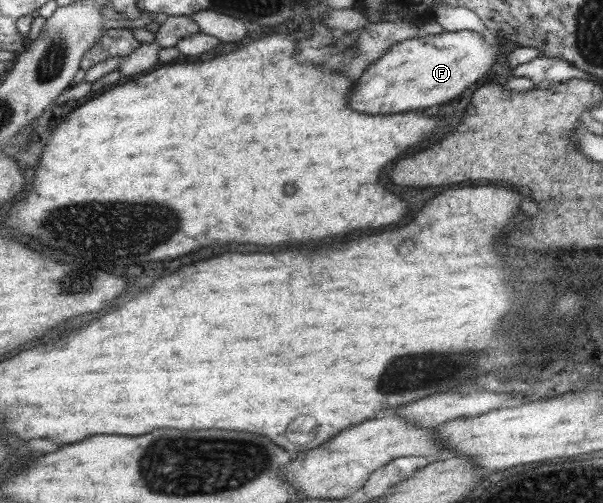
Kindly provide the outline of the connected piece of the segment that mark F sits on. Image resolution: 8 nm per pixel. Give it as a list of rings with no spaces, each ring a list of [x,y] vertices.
[[[469,30],[442,32],[438,35],[420,34],[393,44],[369,64],[348,91],[348,108],[364,114],[398,114],[414,108],[458,98],[470,84],[486,74],[499,53],[506,52],[507,42],[486,43],[482,36]]]

